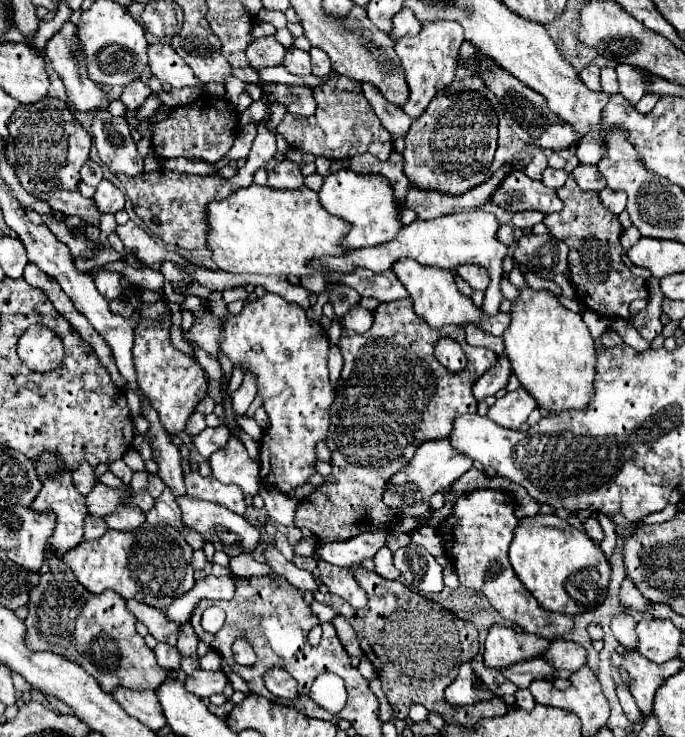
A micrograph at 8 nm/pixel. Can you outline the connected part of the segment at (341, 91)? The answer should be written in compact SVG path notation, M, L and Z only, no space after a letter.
M332 74L326 84L318 86L313 92L318 104L314 116L300 118L285 114L276 128L276 132L282 134L292 148L314 156L324 156L328 160L348 160L364 152L374 154L378 160L386 160L390 156L392 136L386 132L386 128L382 128L380 120L366 102L360 90L360 82Z

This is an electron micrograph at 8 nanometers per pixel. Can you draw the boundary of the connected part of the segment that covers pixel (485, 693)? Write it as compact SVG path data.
M464 662L460 666L458 676L446 688L444 694L446 694L446 702L452 706L468 706L468 704L476 704L476 702L484 702L484 700L494 698L494 694L490 690L474 688L474 672L468 662Z

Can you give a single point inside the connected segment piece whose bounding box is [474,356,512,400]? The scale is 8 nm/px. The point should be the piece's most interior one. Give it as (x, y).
(496, 378)

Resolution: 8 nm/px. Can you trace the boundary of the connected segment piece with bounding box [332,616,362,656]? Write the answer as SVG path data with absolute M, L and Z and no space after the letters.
M334 616L334 618L332 618L332 624L334 624L334 628L336 628L336 632L338 632L338 638L340 638L342 646L346 648L346 652L348 652L350 656L362 656L362 648L360 648L358 640L356 640L354 628L352 628L346 620L342 620L342 616Z

